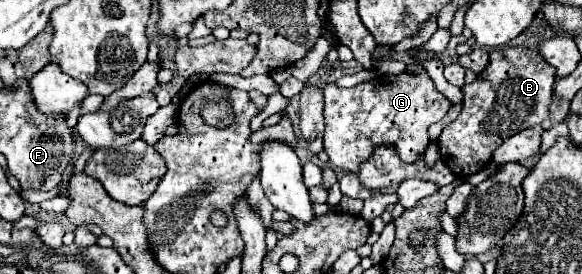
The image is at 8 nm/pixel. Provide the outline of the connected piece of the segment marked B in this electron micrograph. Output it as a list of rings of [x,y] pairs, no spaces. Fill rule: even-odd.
[[[502,48],[490,52],[490,64],[478,78],[464,86],[460,116],[450,122],[438,140],[440,156],[456,176],[470,176],[490,164],[492,152],[510,136],[542,124],[548,116],[556,70],[530,48]]]

